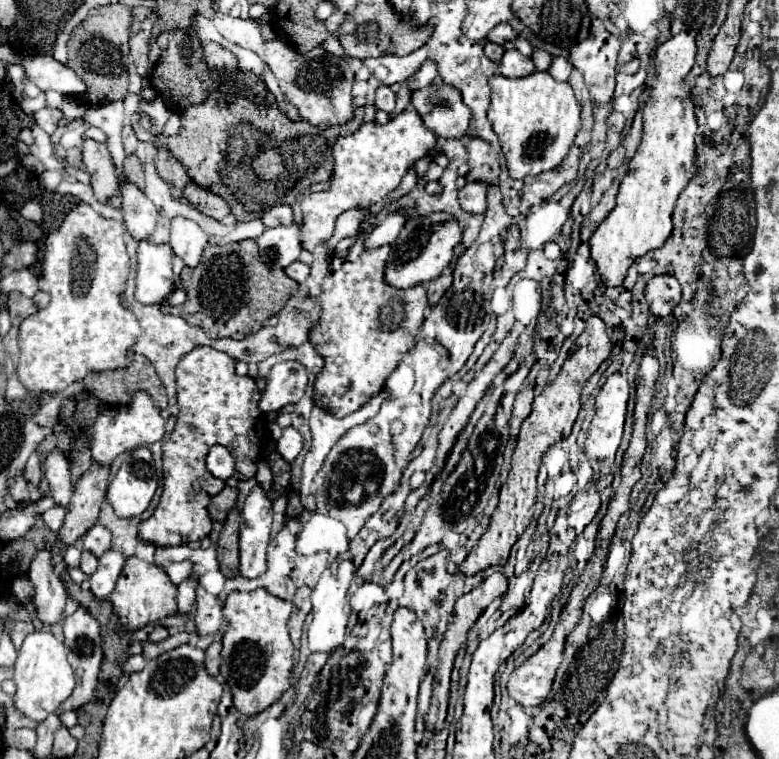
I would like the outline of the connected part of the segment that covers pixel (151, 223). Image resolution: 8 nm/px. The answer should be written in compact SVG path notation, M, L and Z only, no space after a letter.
M126 181L126 187L122 189L122 199L124 199L122 213L124 213L124 223L128 233L136 241L146 241L156 229L158 211L154 203L128 181Z

